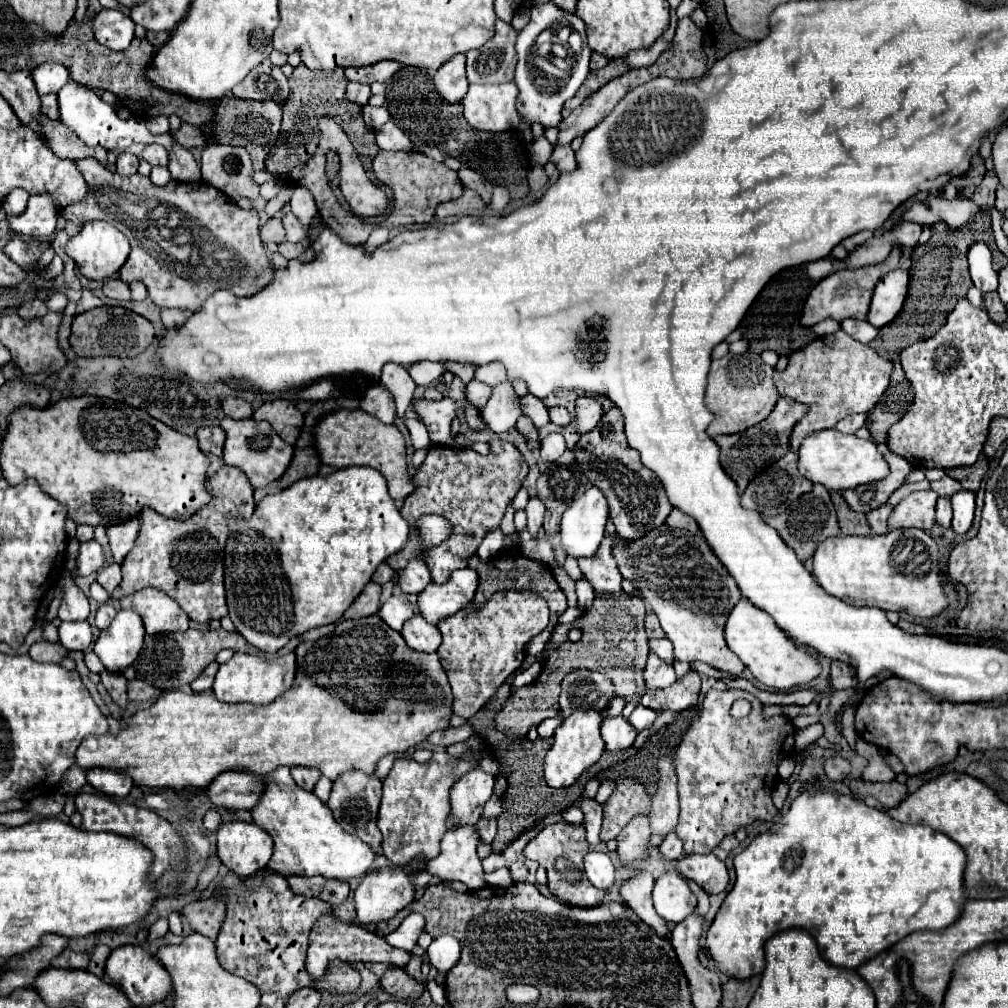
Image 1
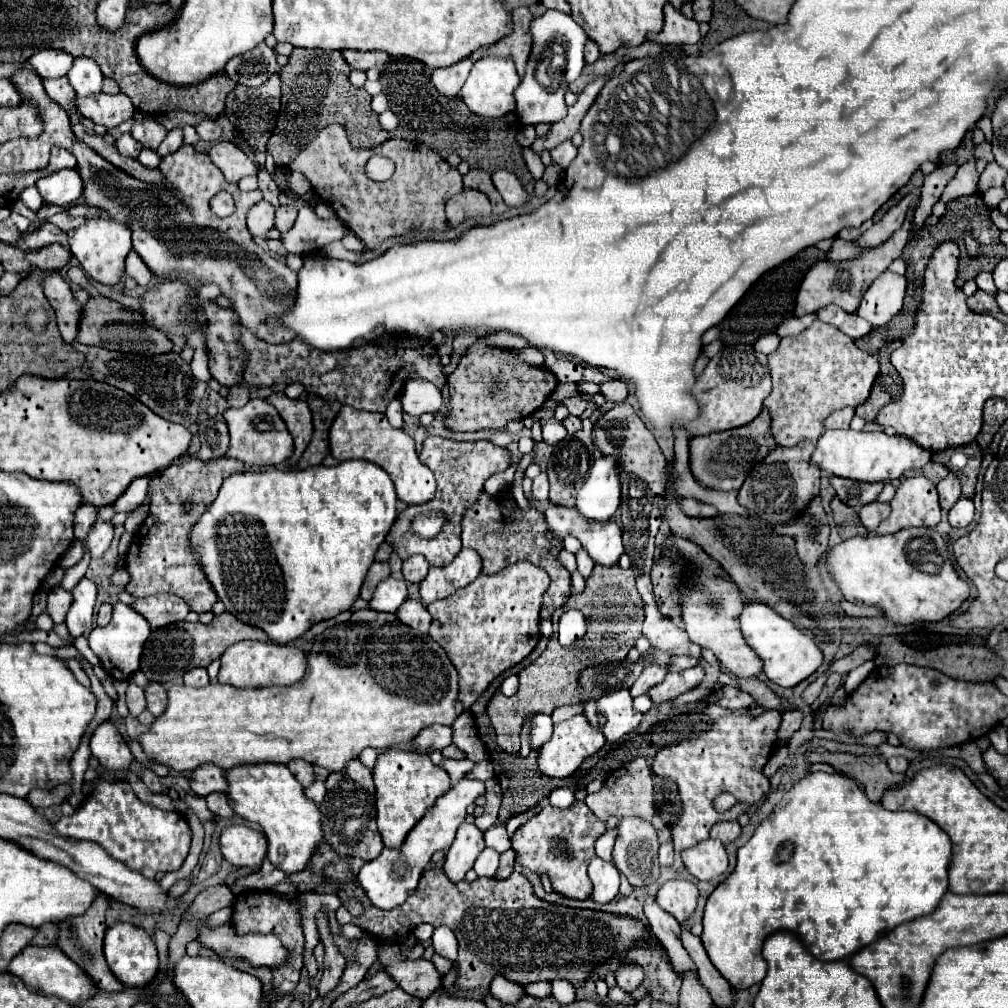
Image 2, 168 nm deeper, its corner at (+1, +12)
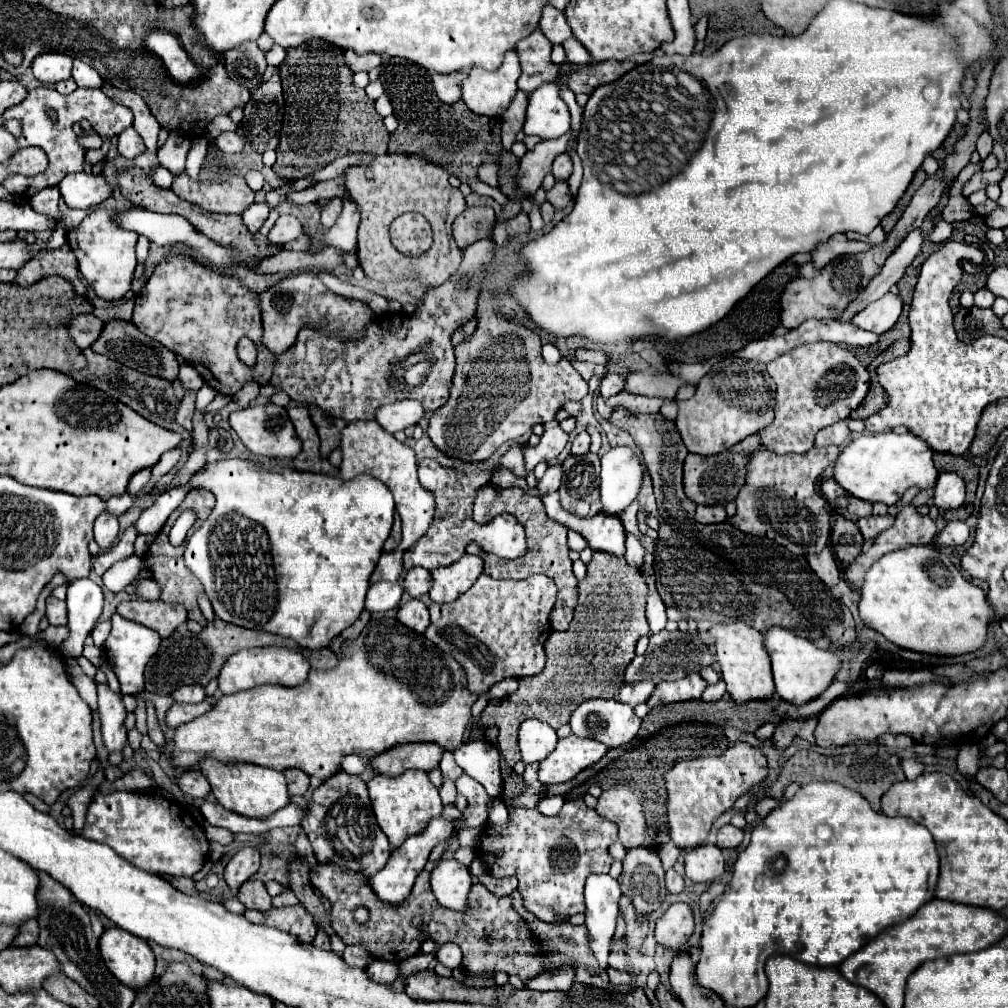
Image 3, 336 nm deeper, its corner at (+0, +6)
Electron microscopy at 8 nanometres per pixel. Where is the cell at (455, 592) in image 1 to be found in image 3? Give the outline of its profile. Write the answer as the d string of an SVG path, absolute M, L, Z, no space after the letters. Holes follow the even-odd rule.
M464 554L452 566L432 570L432 580L434 580L434 586L430 590L432 602L440 604L454 602L476 582L476 578L482 574L482 566L484 562L480 556Z

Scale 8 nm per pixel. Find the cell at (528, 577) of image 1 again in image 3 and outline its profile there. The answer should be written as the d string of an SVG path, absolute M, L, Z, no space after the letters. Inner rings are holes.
M492 484L482 486L478 490L476 502L474 502L474 522L485 524L502 512L514 514L516 520L524 526L526 538L528 538L528 552L522 558L516 558L516 560L502 560L494 554L486 554L476 542L468 544L466 552L482 556L484 572L492 578L514 578L514 576L526 578L526 576L536 574L536 572L550 576L554 580L554 584L558 586L558 600L556 600L554 612L550 616L550 624L552 624L554 630L566 630L566 626L572 622L572 612L574 612L574 606L578 602L578 580L572 574L572 560L568 558L568 544L566 544L566 532L568 530L566 530L566 526L548 518L542 500L538 496L524 492L522 488L508 488L508 490L502 490L500 496L496 496L496 490L494 490Z

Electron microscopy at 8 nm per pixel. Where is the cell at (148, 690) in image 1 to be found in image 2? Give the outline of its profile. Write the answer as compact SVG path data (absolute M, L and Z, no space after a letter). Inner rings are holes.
M149 682L149 686L145 688L145 698L147 698L147 708L153 712L153 716L159 716L165 710L167 690L159 682Z

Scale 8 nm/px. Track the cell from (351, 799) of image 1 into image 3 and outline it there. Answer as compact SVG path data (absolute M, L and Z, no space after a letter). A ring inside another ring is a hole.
M338 772L326 778L308 800L308 812L300 822L310 838L314 856L320 864L338 864L364 876L374 876L390 858L390 842L376 824L366 784L358 776Z

